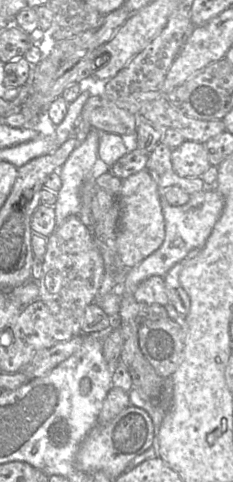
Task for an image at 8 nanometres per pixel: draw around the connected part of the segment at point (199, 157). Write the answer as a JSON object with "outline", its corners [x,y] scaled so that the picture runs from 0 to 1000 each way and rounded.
{"outline":[[[790,293],[738,311],[734,336],[773,367],[858,367],[901,346],[876,297]]]}

